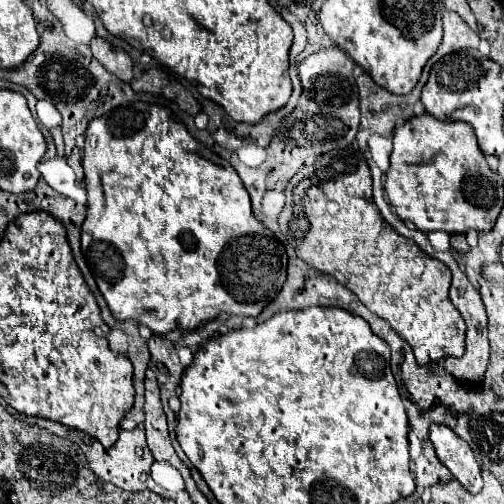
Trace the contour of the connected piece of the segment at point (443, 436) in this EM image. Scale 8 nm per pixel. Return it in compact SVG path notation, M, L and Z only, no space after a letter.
M430 425L430 441L436 449L438 459L450 469L452 477L460 481L470 493L478 493L482 489L480 465L464 439L460 439L446 425Z

